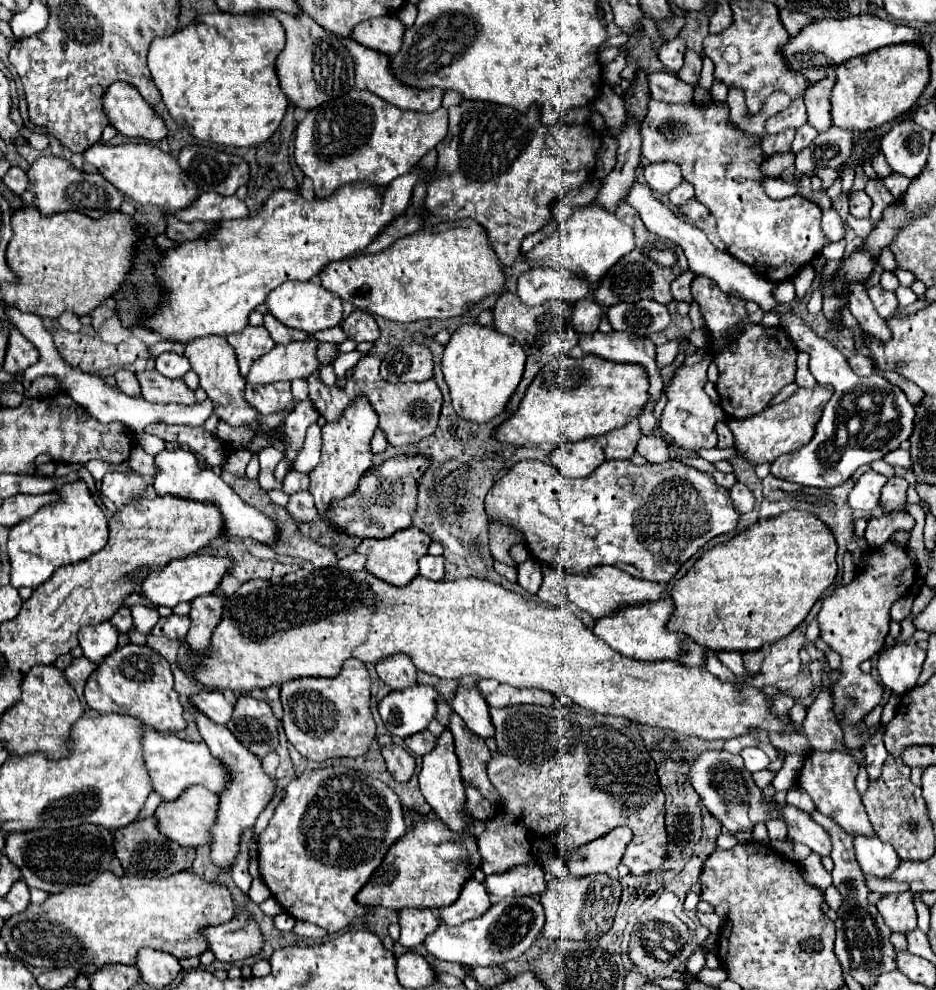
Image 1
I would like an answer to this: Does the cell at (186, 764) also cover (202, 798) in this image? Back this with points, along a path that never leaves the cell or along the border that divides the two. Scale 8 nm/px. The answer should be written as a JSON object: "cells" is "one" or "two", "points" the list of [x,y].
{"cells":"two","points":[[164,801],[175,801],[188,787],[191,787],[192,785],[203,785],[206,789],[209,789],[210,791],[219,794]]}

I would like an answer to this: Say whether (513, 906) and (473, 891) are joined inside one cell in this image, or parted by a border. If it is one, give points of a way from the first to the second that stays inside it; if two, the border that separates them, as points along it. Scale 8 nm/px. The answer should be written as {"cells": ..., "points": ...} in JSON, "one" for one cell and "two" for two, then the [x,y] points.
{"cells":"two","points":[[441,922],[444,922],[446,925],[460,926],[464,923],[467,923],[468,921],[476,920],[478,917],[483,917],[492,908],[494,900]]}

